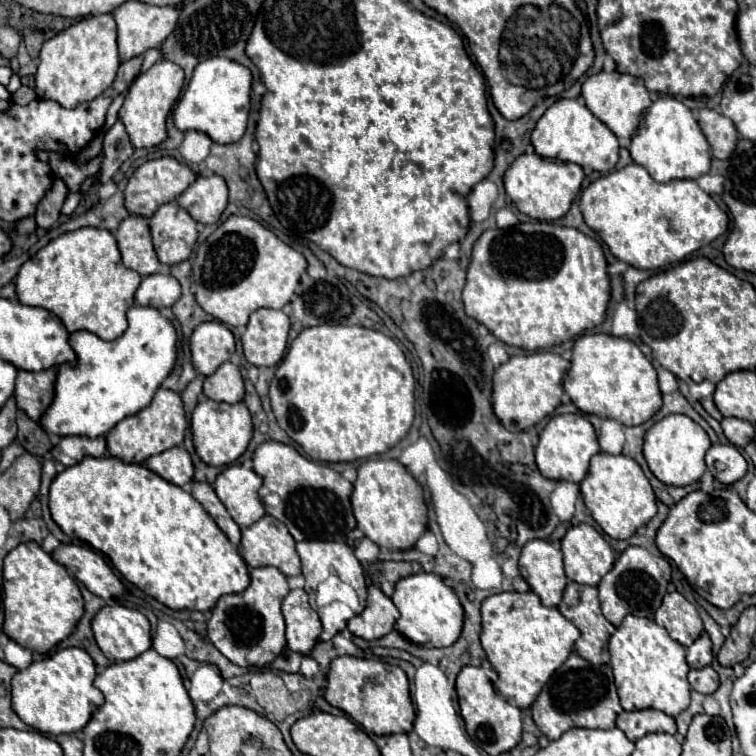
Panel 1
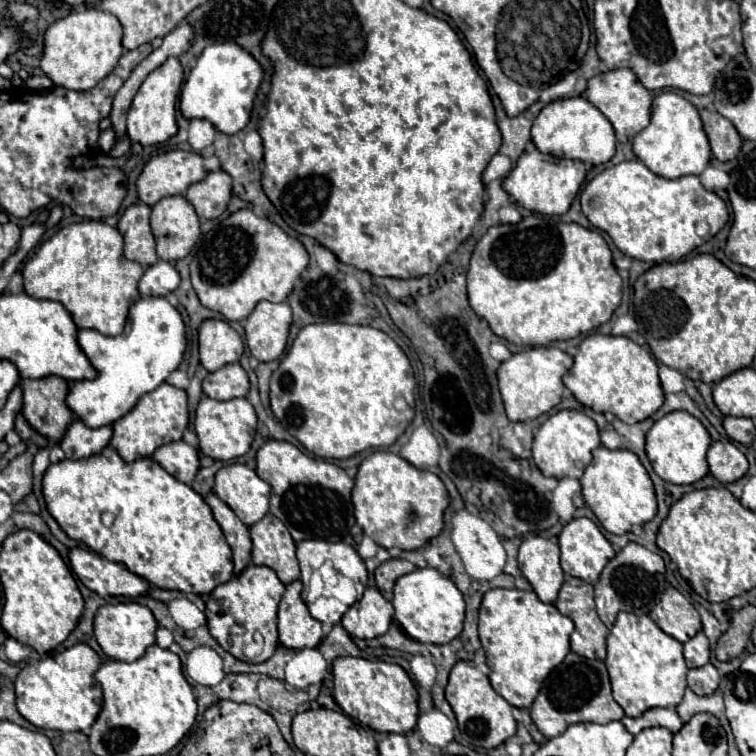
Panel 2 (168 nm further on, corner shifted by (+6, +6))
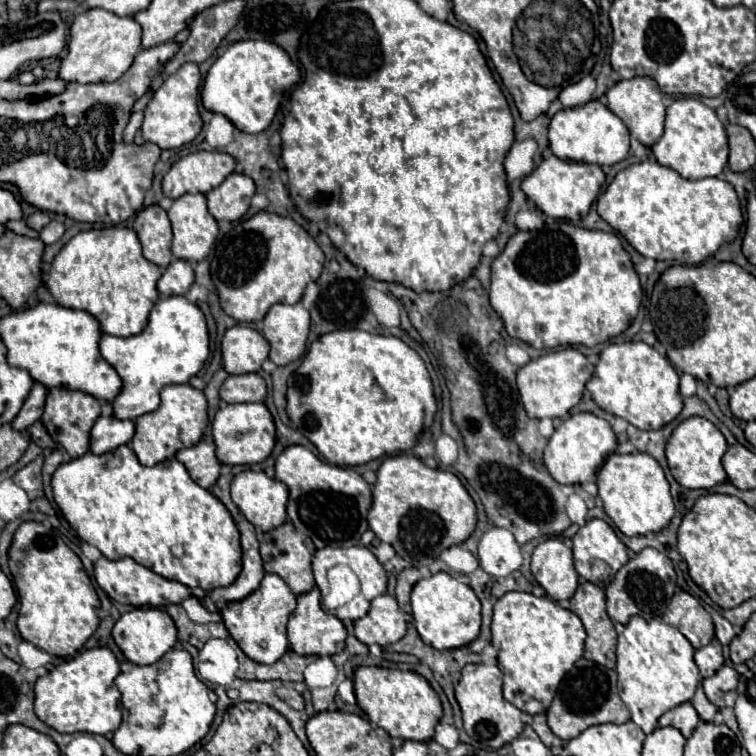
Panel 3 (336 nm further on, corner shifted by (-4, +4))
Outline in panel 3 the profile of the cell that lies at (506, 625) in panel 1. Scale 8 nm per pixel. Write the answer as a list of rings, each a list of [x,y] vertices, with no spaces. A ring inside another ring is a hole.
[[[507,592],[495,604],[491,630],[493,630],[493,648],[499,654],[497,662],[503,672],[505,700],[527,714],[545,712],[549,708],[551,700],[555,698],[557,686],[563,680],[563,676],[567,674],[567,670],[571,670],[571,666],[583,656],[583,644],[585,644],[587,634],[585,634],[581,620],[571,610],[561,608],[555,600],[551,600],[547,596],[537,598],[527,592]]]

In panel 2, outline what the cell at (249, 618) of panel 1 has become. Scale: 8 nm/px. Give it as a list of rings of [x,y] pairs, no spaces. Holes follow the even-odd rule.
[[[249,564],[227,584],[221,584],[211,592],[205,604],[205,616],[207,616],[207,626],[211,636],[221,644],[223,650],[227,650],[229,654],[233,654],[243,662],[249,662],[249,658],[243,654],[243,648],[259,632],[267,642],[267,656],[257,656],[255,662],[265,662],[269,656],[273,656],[277,648],[277,604],[283,592],[285,592],[285,584],[271,568]]]

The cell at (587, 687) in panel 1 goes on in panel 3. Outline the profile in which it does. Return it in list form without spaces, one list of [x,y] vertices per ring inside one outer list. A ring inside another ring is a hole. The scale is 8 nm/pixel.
[[[577,660],[575,666],[565,674],[563,682],[559,684],[557,696],[547,710],[547,722],[555,736],[561,740],[577,738],[585,728],[595,724],[625,724],[629,720],[629,710],[619,698],[617,690],[617,672],[595,664],[591,660]]]

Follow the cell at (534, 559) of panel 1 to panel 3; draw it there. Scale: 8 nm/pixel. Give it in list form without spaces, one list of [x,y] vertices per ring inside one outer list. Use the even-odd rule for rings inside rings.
[[[549,538],[535,546],[531,572],[549,598],[557,602],[569,600],[579,586],[579,574],[573,568],[573,552],[559,538]]]

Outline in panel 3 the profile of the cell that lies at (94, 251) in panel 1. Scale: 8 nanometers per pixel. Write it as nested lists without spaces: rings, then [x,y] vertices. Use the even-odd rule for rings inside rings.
[[[113,226],[73,236],[55,256],[45,286],[61,306],[93,314],[105,334],[135,336],[147,326],[149,312],[159,296],[159,274],[161,268],[143,258],[137,234],[127,226]]]

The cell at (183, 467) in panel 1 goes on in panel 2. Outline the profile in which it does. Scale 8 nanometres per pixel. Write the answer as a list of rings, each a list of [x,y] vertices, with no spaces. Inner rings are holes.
[[[183,440],[159,446],[153,454],[153,460],[159,462],[163,470],[167,470],[173,478],[181,482],[191,482],[199,470],[197,448],[185,444]]]

